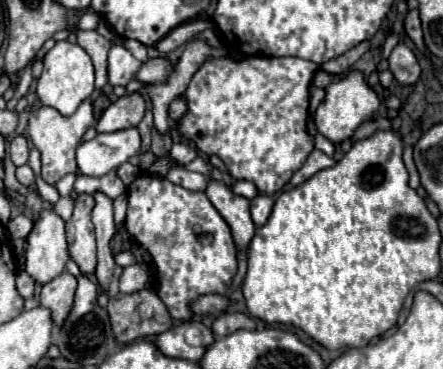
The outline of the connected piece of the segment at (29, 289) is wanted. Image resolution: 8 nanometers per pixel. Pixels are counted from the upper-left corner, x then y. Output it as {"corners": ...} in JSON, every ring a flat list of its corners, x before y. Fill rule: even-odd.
{"corners":[[27,272,17,274,17,290,23,298,31,298,35,294,35,280]]}

